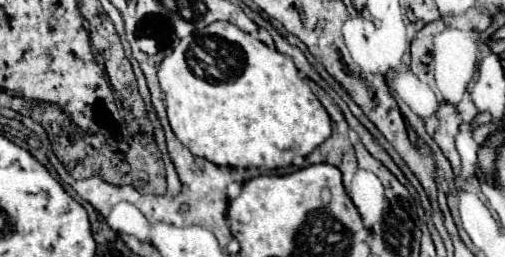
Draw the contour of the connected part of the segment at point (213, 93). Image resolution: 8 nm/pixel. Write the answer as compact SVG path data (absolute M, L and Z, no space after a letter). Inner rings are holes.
M215 21L181 39L161 61L157 77L165 93L165 109L173 133L195 157L203 157L215 165L287 167L295 155L309 155L331 135L329 115L309 85L299 77L293 59L267 47L233 23Z

